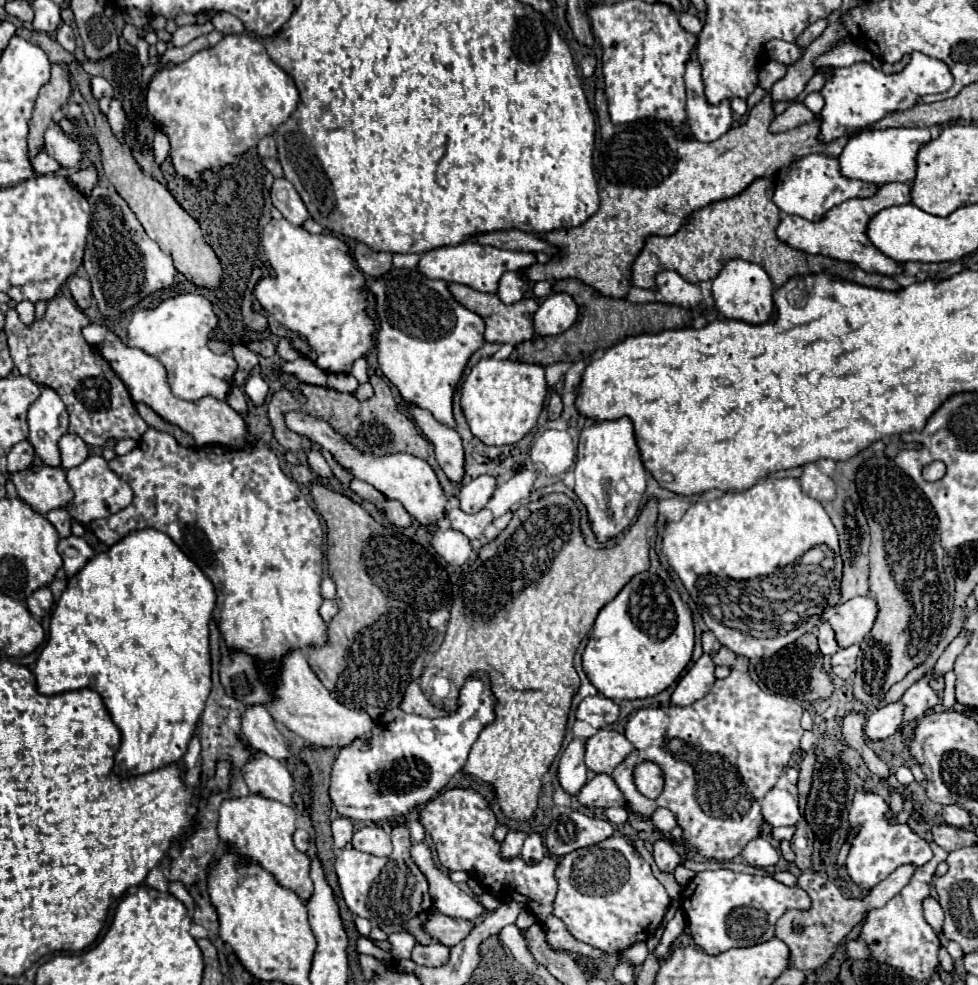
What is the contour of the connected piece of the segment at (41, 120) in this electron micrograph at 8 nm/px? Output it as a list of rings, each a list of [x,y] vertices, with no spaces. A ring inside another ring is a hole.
[[[52,64],[52,78],[40,90],[28,132],[28,158],[32,160],[44,146],[44,132],[54,122],[56,112],[70,96],[70,78],[60,64]]]

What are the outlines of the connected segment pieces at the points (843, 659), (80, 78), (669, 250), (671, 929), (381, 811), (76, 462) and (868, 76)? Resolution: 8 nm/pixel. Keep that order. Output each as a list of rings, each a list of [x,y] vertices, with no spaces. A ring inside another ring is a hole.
[[[850,646],[846,650],[838,650],[834,656],[832,656],[832,664],[848,664],[848,666],[854,666],[856,664],[856,658],[858,658],[858,652],[860,648],[858,646]]]
[[[78,46],[78,50],[74,52],[76,54],[76,60],[74,64],[70,64],[70,68],[78,68],[72,76],[74,80],[78,82],[78,88],[80,88],[80,94],[84,96],[84,100],[88,102],[92,114],[94,114],[94,120],[96,120],[96,142],[102,150],[102,166],[104,166],[104,172],[106,172],[106,178],[110,180],[110,184],[116,188],[116,192],[126,200],[126,204],[132,208],[132,212],[136,214],[136,218],[140,220],[140,224],[144,226],[146,234],[164,250],[164,252],[170,252],[172,256],[172,262],[176,264],[176,270],[180,274],[186,276],[186,280],[190,280],[192,284],[196,286],[204,286],[204,288],[216,288],[222,280],[222,266],[214,254],[214,250],[206,244],[204,236],[202,236],[202,230],[200,230],[200,224],[174,200],[174,196],[168,192],[168,188],[164,184],[160,184],[158,180],[154,180],[152,176],[146,176],[140,166],[136,164],[134,156],[124,150],[126,146],[114,136],[106,116],[98,110],[98,100],[92,96],[92,90],[90,90],[90,74],[86,74],[80,66],[80,62],[84,60],[84,52],[82,48]]]
[[[758,178],[754,180],[744,192],[740,192],[734,198],[718,200],[702,210],[694,212],[690,222],[678,230],[678,234],[662,238],[662,236],[650,236],[644,244],[644,250],[636,258],[632,266],[632,284],[638,288],[652,290],[652,278],[664,270],[676,270],[680,276],[684,276],[688,282],[704,282],[704,280],[714,280],[724,264],[730,260],[746,260],[746,262],[756,262],[760,264],[770,280],[774,282],[776,288],[784,286],[792,276],[804,276],[804,274],[820,274],[820,272],[830,272],[834,270],[836,276],[870,286],[870,288],[880,288],[880,290],[890,290],[898,292],[900,284],[882,274],[872,274],[864,272],[856,264],[848,262],[836,262],[824,256],[812,256],[800,250],[790,248],[776,236],[776,228],[780,224],[780,210],[772,202],[772,192],[776,190],[776,184],[772,178]]]
[[[678,910],[678,912],[674,914],[674,918],[666,924],[664,934],[662,934],[662,942],[660,942],[660,946],[656,948],[656,954],[658,954],[658,960],[660,960],[660,962],[664,960],[664,952],[666,952],[666,949],[674,943],[682,932],[684,932],[684,928],[687,926],[686,921],[684,912],[682,912],[682,910]]]
[[[476,676],[468,680],[460,690],[460,708],[450,716],[440,718],[424,718],[418,714],[406,714],[400,708],[392,708],[374,720],[368,738],[356,738],[352,744],[340,748],[334,766],[332,766],[332,782],[330,782],[330,800],[336,808],[338,816],[350,818],[354,822],[380,822],[394,818],[408,818],[410,812],[424,806],[428,800],[438,796],[450,778],[462,770],[468,760],[468,752],[476,742],[480,730],[494,720],[496,700],[490,692],[486,676]]]
[[[64,434],[58,442],[58,448],[60,448],[60,458],[62,458],[60,468],[64,468],[64,470],[80,466],[90,454],[84,440],[76,434]]]
[[[920,52],[910,56],[910,64],[892,76],[886,76],[882,70],[872,68],[872,64],[852,64],[848,68],[834,68],[832,78],[824,84],[822,96],[826,100],[820,118],[820,140],[832,142],[834,138],[848,134],[860,126],[868,126],[870,122],[878,122],[886,114],[894,110],[912,108],[920,96],[930,92],[946,92],[952,86],[952,74],[948,66],[936,58],[928,58]]]

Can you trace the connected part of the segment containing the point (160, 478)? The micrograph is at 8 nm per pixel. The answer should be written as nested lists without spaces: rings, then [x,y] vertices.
[[[148,428],[144,432],[144,436],[138,440],[138,446],[134,450],[130,450],[124,456],[116,456],[108,464],[122,480],[126,480],[132,486],[134,500],[124,510],[116,512],[116,514],[112,514],[108,518],[94,520],[90,524],[92,532],[106,546],[116,544],[124,534],[134,532],[134,530],[142,530],[142,528],[156,528],[156,530],[168,534],[182,548],[182,552],[190,560],[194,560],[200,570],[204,570],[204,574],[214,584],[216,596],[218,596],[216,608],[214,608],[214,620],[218,622],[219,630],[222,632],[228,648],[254,654],[260,660],[260,664],[262,664],[264,676],[268,678],[268,676],[274,676],[276,666],[280,662],[278,658],[282,658],[286,652],[290,652],[294,648],[306,648],[310,644],[324,644],[326,642],[326,624],[324,624],[324,620],[318,614],[318,608],[322,604],[322,596],[320,596],[320,576],[322,576],[322,558],[324,558],[324,554],[322,554],[322,524],[320,524],[316,512],[312,510],[312,506],[306,502],[306,498],[300,492],[298,484],[294,480],[286,478],[286,474],[280,470],[278,458],[276,458],[276,454],[270,448],[266,448],[264,444],[258,444],[252,450],[238,450],[238,452],[236,452],[236,448],[228,450],[226,446],[220,446],[220,444],[208,444],[208,446],[198,446],[198,448],[184,448],[184,446],[180,446],[176,442],[174,436],[170,436],[166,432],[160,432],[160,430],[154,430],[154,428]]]

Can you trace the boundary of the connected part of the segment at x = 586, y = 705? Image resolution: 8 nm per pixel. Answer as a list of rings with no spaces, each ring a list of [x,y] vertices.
[[[600,694],[584,698],[580,702],[580,706],[576,708],[576,720],[584,720],[596,730],[614,724],[618,714],[620,714],[618,704],[614,700],[610,700],[610,698],[600,696]]]

